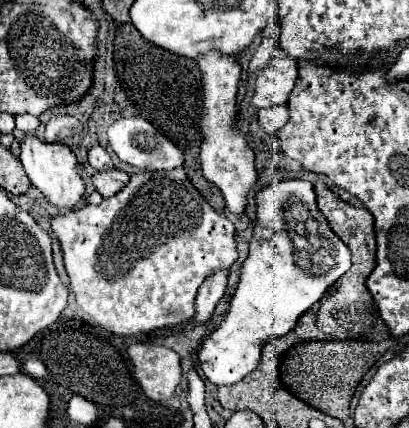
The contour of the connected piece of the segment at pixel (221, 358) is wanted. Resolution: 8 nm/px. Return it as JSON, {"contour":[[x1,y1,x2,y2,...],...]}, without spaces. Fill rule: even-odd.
{"contour":[[280,180,276,184,264,186,256,192,256,222,254,236,250,240,250,252,240,268,240,280,230,302,230,310,218,330,202,344,198,360,204,378,214,386,232,386,254,372,260,364,262,344,288,334,296,320,322,298,322,294,352,266,348,246,330,230,324,214,318,210,314,184,308,180]]}

